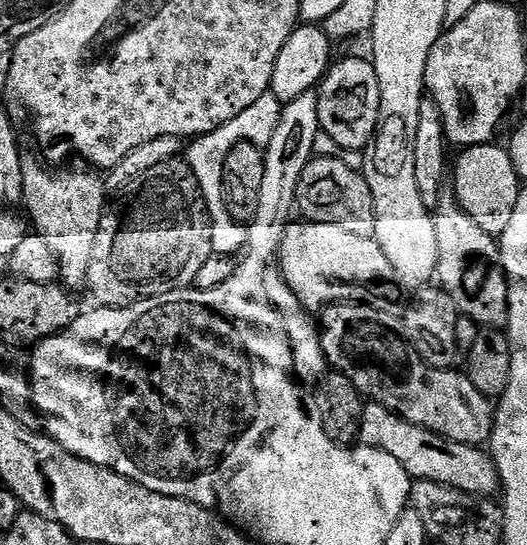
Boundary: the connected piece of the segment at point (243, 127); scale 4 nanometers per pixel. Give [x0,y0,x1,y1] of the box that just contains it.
[185,93,281,202]

